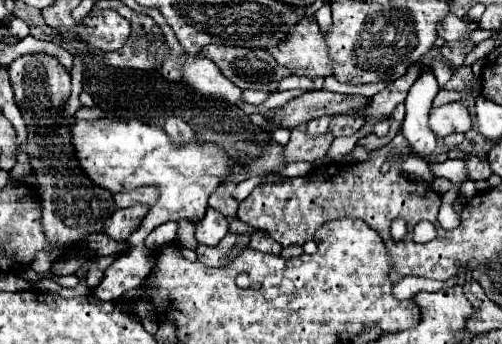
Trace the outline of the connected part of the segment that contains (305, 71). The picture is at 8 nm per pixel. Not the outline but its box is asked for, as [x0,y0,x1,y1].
[267,17,331,79]

